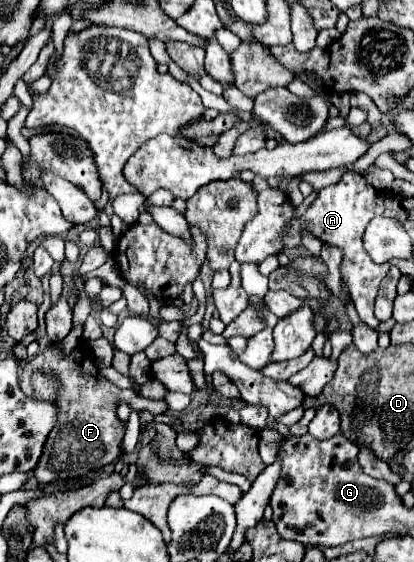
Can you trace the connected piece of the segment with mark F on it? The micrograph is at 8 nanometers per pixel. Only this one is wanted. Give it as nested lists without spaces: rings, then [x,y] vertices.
[[[81,342],[79,346],[81,348],[77,348],[71,356],[65,358],[59,356],[55,350],[47,348],[45,352],[37,354],[31,362],[23,366],[23,374],[20,376],[20,387],[29,396],[33,394],[33,384],[31,384],[33,372],[51,372],[53,378],[59,382],[57,400],[55,400],[55,404],[59,404],[57,422],[43,446],[43,454],[37,462],[37,468],[33,470],[39,484],[85,476],[93,470],[111,464],[115,458],[121,456],[121,442],[127,426],[117,418],[117,402],[119,398],[133,400],[135,392],[121,390],[111,382],[107,382],[93,364],[95,356],[91,354],[89,348],[85,348],[87,344]]]

